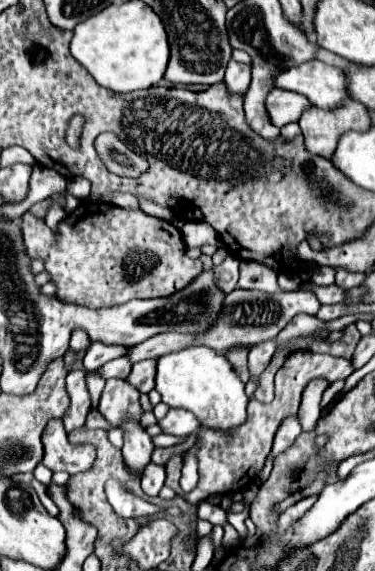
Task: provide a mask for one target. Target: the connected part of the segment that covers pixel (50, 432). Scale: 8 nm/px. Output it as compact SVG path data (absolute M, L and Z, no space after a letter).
M51 419L47 423L43 431L43 445L45 445L43 465L47 465L51 471L67 471L69 475L77 475L87 471L95 461L93 445L69 443L61 419Z

